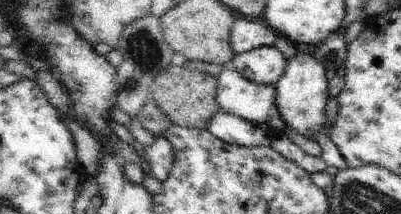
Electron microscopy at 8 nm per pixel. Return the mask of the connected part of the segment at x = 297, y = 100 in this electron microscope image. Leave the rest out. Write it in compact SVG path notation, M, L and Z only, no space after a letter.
M297 52L295 57L291 57L288 60L284 74L274 86L276 89L276 106L286 123L286 128L293 129L304 137L315 141L316 139L313 136L319 131L328 131L329 128L325 121L325 105L327 100L330 99L327 89L327 76L322 64L314 56L305 54L305 52Z

